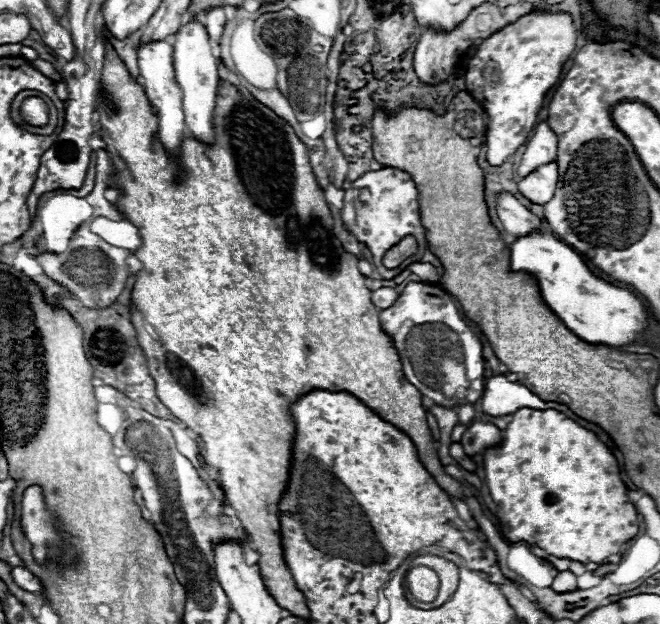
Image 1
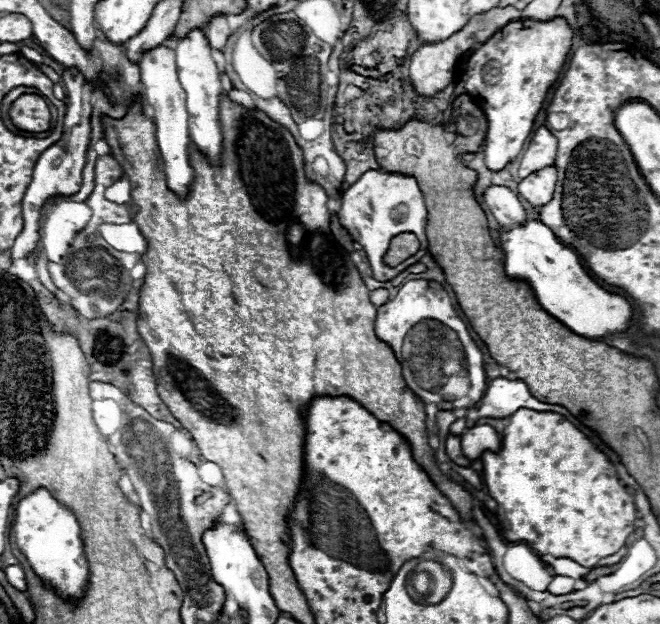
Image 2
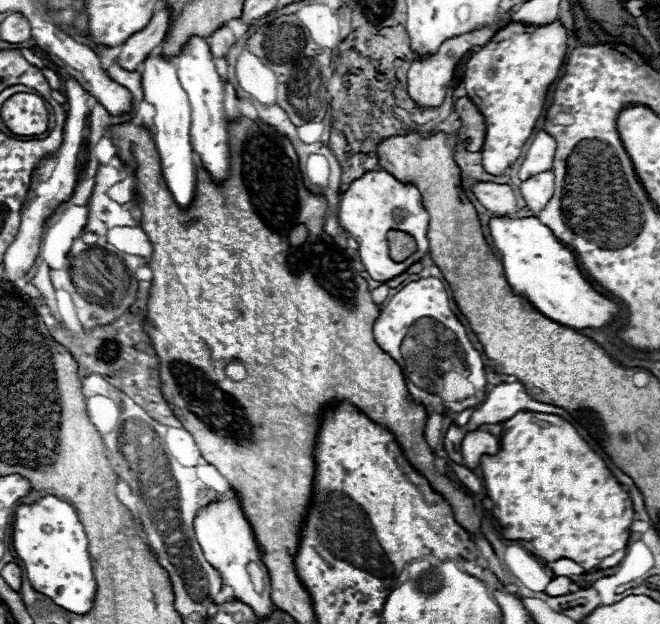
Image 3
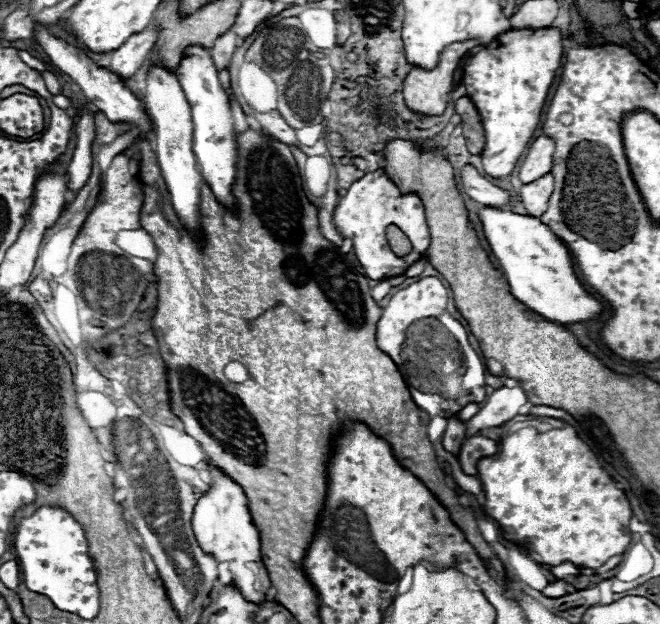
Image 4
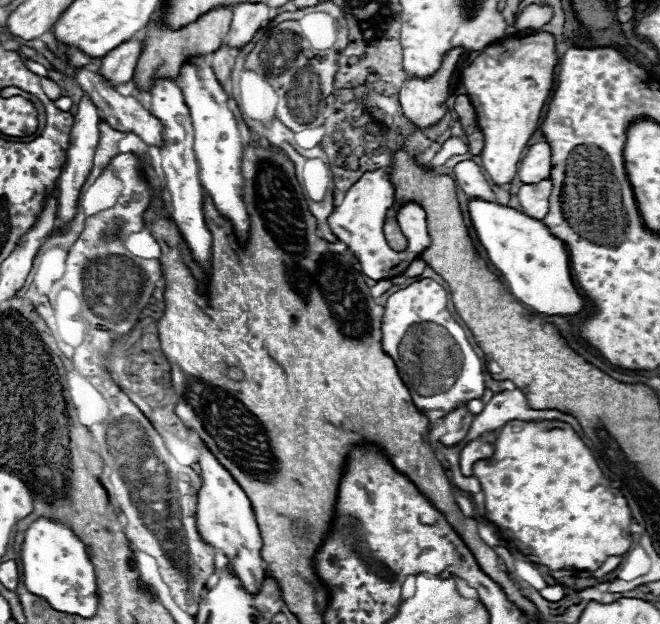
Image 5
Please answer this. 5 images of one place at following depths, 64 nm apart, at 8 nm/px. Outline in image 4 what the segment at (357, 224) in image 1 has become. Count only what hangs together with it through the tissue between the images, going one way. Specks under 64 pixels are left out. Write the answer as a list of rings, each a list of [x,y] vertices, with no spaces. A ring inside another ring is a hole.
[[[380,168],[376,172],[364,174],[360,180],[356,180],[346,196],[338,202],[334,210],[334,226],[342,234],[342,238],[352,240],[352,248],[356,258],[360,260],[364,272],[372,280],[384,280],[392,276],[400,276],[408,270],[410,264],[416,260],[424,258],[424,252],[430,244],[430,234],[428,234],[428,224],[426,224],[426,214],[424,214],[424,204],[416,194],[406,194],[402,196],[396,184],[386,176],[386,172]],[[396,224],[412,242],[412,252],[398,258],[396,254],[390,252],[390,246],[386,242],[386,226]]]

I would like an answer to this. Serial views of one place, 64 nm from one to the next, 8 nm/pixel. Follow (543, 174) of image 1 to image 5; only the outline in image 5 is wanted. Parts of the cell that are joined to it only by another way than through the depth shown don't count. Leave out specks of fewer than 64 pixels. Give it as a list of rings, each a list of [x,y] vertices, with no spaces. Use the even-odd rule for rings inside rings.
[[[542,180],[538,184],[522,184],[522,188],[518,192],[518,200],[520,200],[522,212],[542,222],[544,216],[548,214],[550,190],[552,190],[552,182],[550,180]]]

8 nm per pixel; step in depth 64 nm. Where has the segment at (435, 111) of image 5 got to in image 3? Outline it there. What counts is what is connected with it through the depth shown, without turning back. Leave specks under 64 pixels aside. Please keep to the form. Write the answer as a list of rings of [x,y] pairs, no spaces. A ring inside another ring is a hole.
[[[472,30],[468,34],[462,34],[458,38],[450,38],[446,40],[440,50],[432,56],[432,58],[424,58],[424,60],[414,60],[410,70],[408,70],[408,96],[412,98],[414,104],[420,104],[422,108],[438,108],[442,106],[444,98],[446,98],[446,90],[450,88],[452,80],[454,80],[454,68],[460,62],[460,58],[472,48],[472,46],[484,46],[490,38],[494,36],[494,30]]]

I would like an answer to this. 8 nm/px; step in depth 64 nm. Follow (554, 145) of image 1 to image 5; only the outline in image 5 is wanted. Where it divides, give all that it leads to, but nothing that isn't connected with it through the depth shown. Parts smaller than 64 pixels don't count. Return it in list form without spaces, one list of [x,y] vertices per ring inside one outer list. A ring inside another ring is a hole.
[[[538,142],[528,148],[528,152],[518,168],[518,178],[524,184],[536,184],[550,176],[550,168],[552,168],[550,146],[546,142]]]

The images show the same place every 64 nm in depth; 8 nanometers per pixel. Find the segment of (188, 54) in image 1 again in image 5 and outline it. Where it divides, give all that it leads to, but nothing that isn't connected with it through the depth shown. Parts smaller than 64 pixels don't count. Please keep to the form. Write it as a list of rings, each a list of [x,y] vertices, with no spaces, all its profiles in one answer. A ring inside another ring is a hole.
[[[196,58],[194,62],[186,64],[180,70],[180,76],[176,78],[178,88],[184,94],[184,102],[188,104],[192,126],[194,126],[194,152],[198,160],[200,170],[200,182],[208,196],[212,196],[212,202],[216,204],[216,210],[226,218],[232,220],[232,228],[236,228],[236,240],[244,246],[248,242],[248,228],[250,228],[250,216],[244,208],[244,178],[240,176],[240,164],[244,154],[244,144],[240,140],[238,124],[234,118],[234,112],[228,106],[228,94],[216,80],[210,64],[204,64],[204,58]]]

